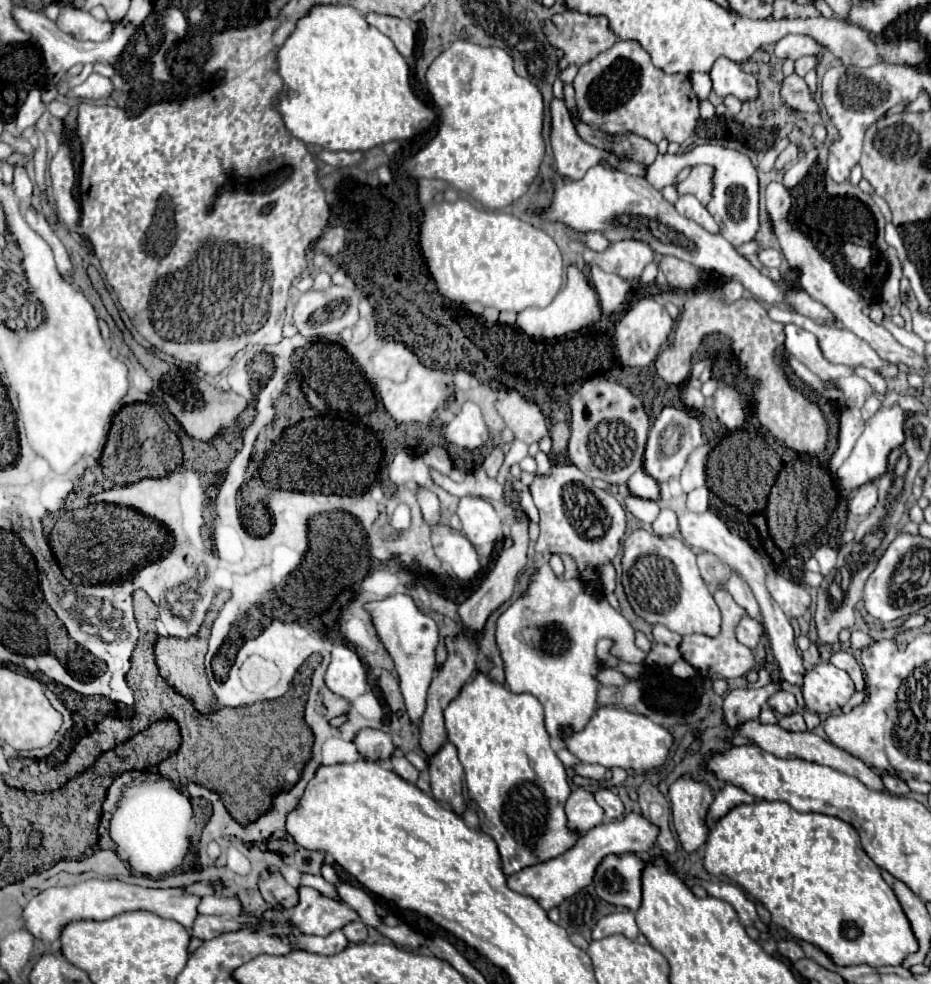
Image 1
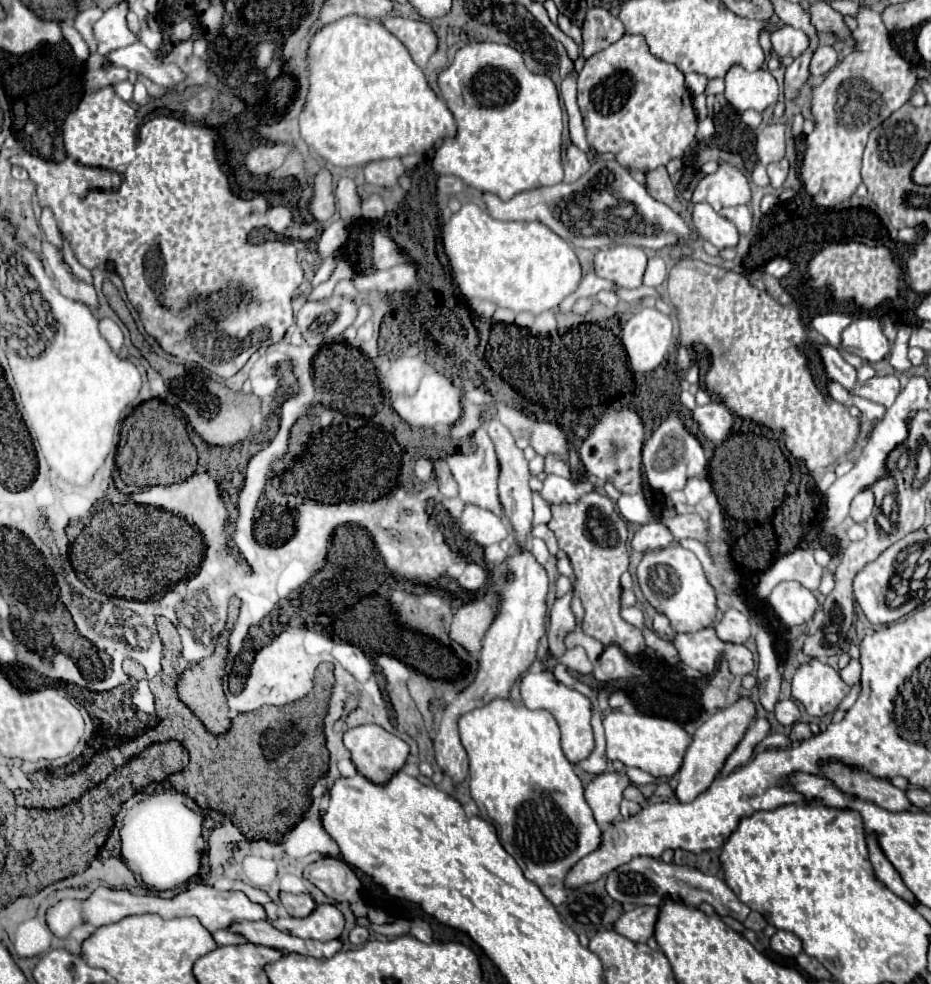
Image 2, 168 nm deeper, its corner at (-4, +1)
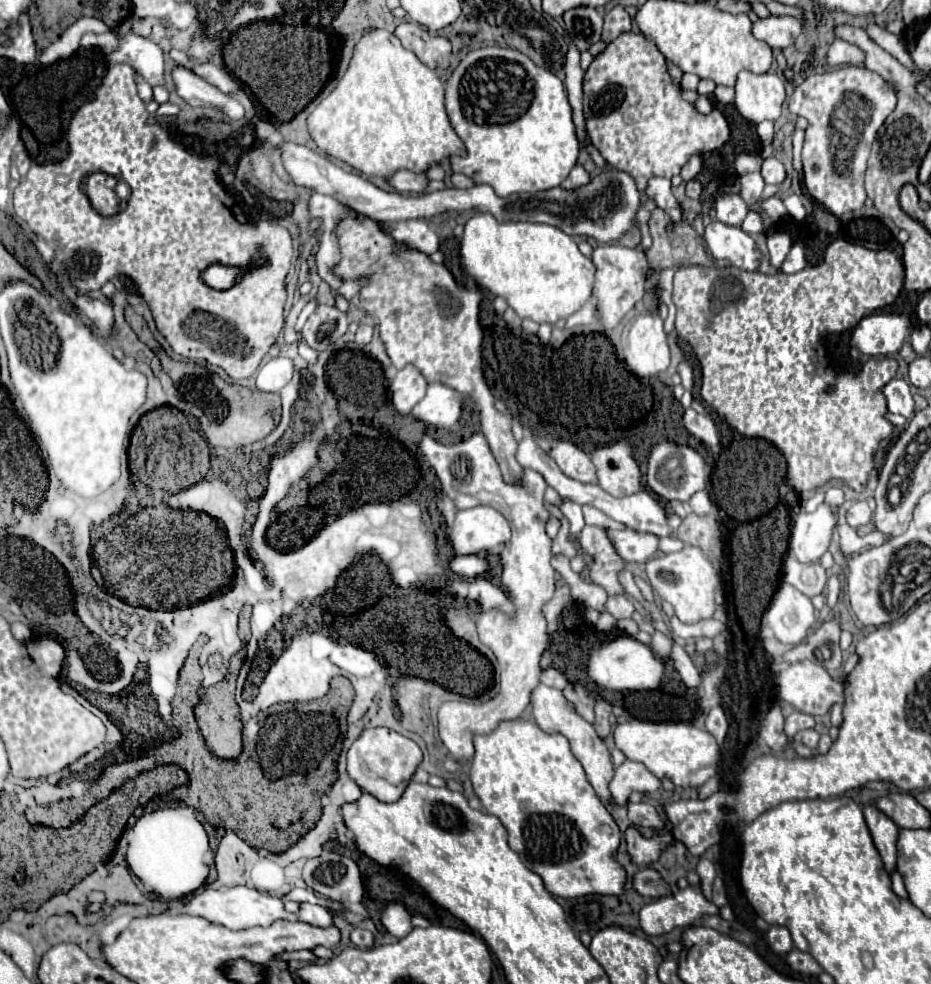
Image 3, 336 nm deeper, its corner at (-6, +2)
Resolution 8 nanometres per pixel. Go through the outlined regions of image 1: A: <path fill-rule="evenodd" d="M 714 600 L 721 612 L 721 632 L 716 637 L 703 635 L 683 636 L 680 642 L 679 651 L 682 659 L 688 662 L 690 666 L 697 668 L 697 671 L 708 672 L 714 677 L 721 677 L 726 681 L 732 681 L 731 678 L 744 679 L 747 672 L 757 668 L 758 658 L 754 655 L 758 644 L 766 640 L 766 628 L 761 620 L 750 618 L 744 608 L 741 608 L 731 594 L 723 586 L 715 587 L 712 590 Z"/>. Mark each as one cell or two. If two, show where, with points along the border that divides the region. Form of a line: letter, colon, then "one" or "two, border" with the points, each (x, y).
A: two, border (747, 615), (743, 616), (736, 623), (735, 637), (755, 652)

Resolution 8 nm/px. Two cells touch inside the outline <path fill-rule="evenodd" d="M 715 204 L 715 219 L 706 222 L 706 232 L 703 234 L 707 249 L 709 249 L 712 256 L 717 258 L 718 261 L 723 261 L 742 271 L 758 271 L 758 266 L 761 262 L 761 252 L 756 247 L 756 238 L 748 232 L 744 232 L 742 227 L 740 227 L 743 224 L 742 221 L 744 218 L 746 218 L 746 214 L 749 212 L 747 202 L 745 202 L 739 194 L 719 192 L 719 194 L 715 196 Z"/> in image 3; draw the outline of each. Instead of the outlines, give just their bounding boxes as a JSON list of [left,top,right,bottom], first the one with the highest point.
[[715,192,749,227],[703,219,761,271]]

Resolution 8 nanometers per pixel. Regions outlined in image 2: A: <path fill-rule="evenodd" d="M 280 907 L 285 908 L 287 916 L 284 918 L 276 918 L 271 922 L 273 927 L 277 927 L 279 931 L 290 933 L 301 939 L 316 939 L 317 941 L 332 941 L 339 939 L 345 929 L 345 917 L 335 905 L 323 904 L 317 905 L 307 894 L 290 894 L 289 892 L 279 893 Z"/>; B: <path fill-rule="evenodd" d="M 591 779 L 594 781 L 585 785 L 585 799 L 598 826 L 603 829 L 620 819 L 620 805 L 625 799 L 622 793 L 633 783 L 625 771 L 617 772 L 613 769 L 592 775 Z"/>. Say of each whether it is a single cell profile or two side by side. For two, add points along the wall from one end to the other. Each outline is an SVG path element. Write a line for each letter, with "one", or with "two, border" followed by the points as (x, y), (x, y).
A: two, border (317, 905), (306, 916), (287, 916)
B: one

